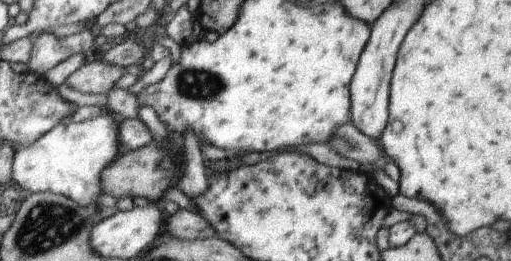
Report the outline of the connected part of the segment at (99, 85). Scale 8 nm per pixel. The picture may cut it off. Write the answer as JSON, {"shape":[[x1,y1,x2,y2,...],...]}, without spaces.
{"shape":[[103,60,85,62,71,74,65,83,83,93,108,93,116,87,116,83,125,75,123,66,111,65]]}

